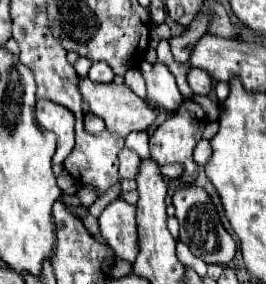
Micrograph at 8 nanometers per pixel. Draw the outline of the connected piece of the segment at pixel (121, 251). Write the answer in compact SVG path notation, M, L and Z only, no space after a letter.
M116 198L98 218L100 230L108 240L116 256L136 262L138 256L138 224L136 224L136 206Z

